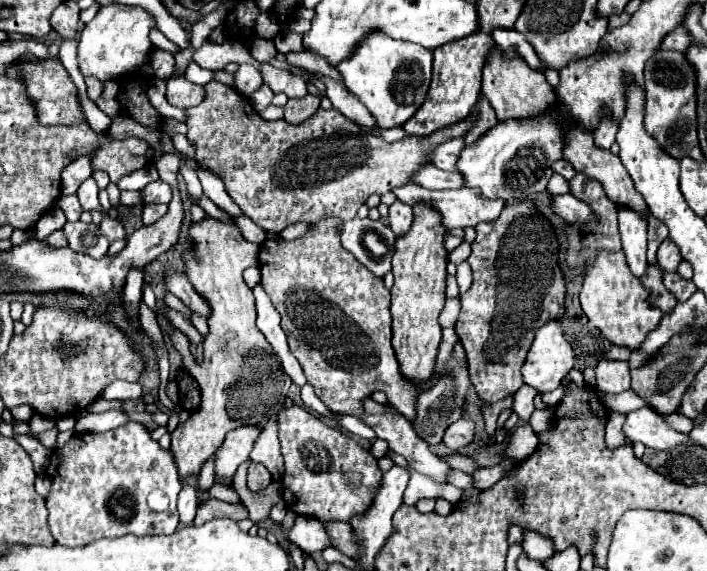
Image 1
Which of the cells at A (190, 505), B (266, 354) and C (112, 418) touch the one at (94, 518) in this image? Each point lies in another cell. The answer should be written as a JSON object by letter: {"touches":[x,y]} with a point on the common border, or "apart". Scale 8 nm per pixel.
{"A":{"touches":[176,506]},"B":{"touches":[175,463]},"C":{"touches":[102,431]}}

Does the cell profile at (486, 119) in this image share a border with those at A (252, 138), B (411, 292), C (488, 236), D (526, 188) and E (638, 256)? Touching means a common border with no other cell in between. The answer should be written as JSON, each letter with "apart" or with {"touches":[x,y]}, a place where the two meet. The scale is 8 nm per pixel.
{"A":{"touches":[470,126]},"B":"apart","C":"apart","D":{"touches":[483,135]},"E":"apart"}

